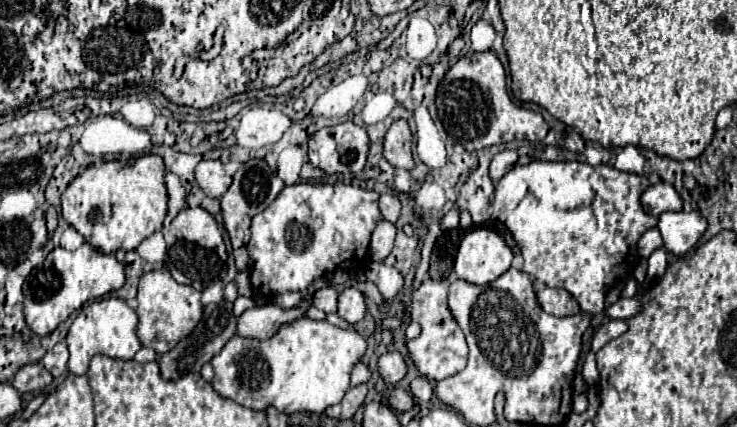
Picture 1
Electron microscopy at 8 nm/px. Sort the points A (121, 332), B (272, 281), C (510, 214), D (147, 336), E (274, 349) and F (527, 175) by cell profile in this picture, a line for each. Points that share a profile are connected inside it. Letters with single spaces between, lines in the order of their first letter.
A
B
C F
D
E

